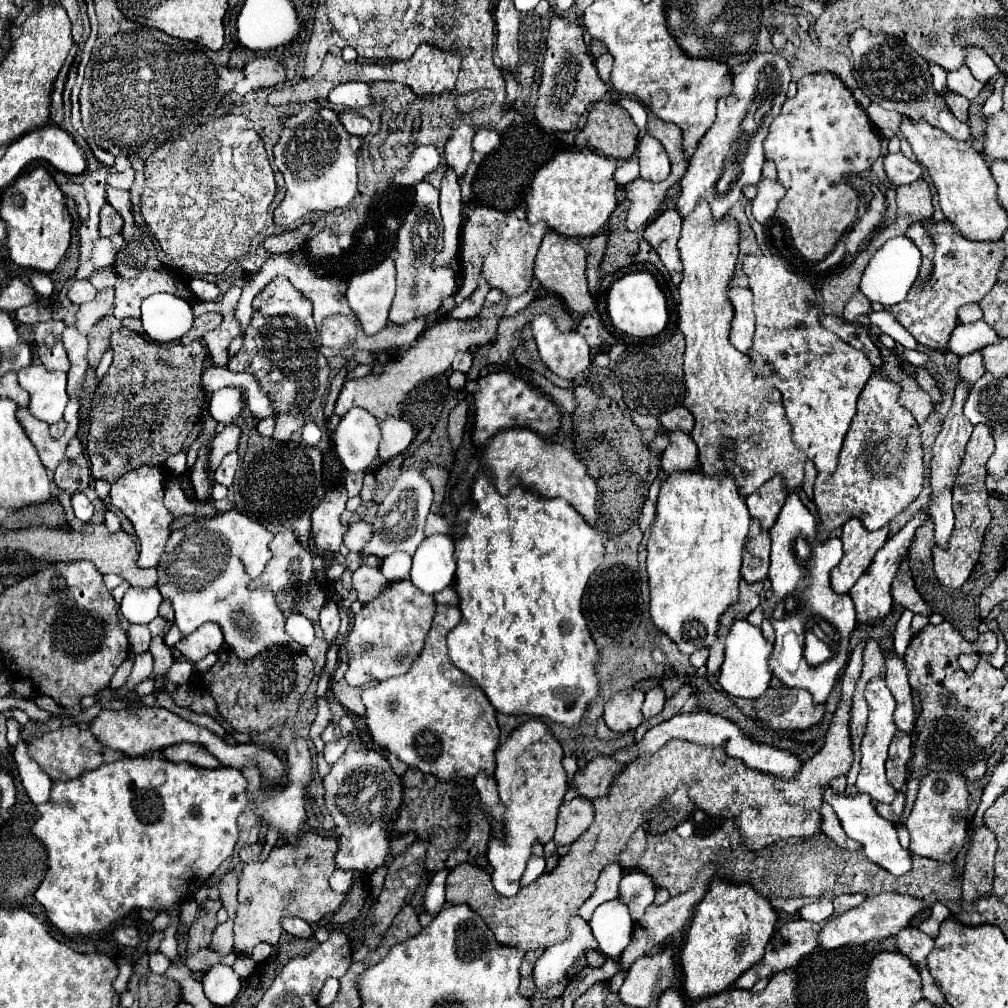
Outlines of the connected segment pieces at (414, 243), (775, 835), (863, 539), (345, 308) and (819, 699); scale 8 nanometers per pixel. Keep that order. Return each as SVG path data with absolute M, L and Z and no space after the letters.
M421 181L415 185L415 205L405 217L397 235L397 293L389 309L389 321L409 323L417 317L427 317L441 307L445 297L455 293L455 271L451 267L435 267L435 255L441 253L441 215L439 191Z
M863 643L855 647L845 669L843 699L833 715L823 749L813 759L803 763L799 775L791 781L749 769L741 759L727 757L721 753L721 749L703 747L683 739L667 741L653 757L639 757L623 773L619 773L613 779L607 797L593 799L595 819L591 827L571 845L569 853L559 859L553 871L545 871L541 877L537 877L537 881L521 887L515 897L503 897L491 885L491 875L487 871L471 863L457 865L457 869L451 869L447 875L446 901L451 905L469 905L487 923L501 945L535 951L565 941L571 935L569 919L575 917L579 907L595 893L595 883L603 867L617 861L617 855L625 849L635 829L647 823L647 813L683 785L689 787L689 799L697 809L711 817L733 819L751 851L763 849L785 837L811 837L819 833L819 809L825 786L831 782L821 781L821 757L833 757L833 769L841 769L841 757L853 757L849 707L863 667L861 653Z
M849 519L843 525L843 559L831 569L831 585L835 593L849 593L855 581L871 565L875 553L885 545L889 537L889 525L877 531L867 531L859 519Z
M277 255L277 257L271 257L271 259L267 259L267 261L263 263L263 267L253 275L253 283L251 283L251 285L243 287L243 295L241 295L241 301L239 301L239 305L237 305L237 319L239 319L239 323L241 323L243 329L247 329L247 325L249 325L249 319L251 319L251 301L253 301L255 293L261 291L269 281L273 281L273 279L279 277L279 275L287 277L287 279L313 303L313 319L315 319L315 325L317 325L317 327L321 327L321 319L325 319L325 317L329 317L329 315L349 313L349 305L347 305L347 301L345 301L345 281L335 276L317 275L307 263L301 263L301 265L293 263L291 255Z
M845 653L837 655L837 657L831 657L827 659L825 663L817 665L817 667L811 667L805 659L801 661L799 669L795 673L789 673L789 671L779 671L779 669L773 669L773 661L769 661L769 667L773 671L775 677L779 677L787 687L799 687L799 689L807 689L811 695L813 695L813 701L815 703L825 703L825 699L829 697L829 693L833 691L835 687L835 681L837 681L837 673L839 669L845 665Z

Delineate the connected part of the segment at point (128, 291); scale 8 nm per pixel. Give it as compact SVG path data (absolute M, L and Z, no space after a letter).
M145 269L137 279L125 281L117 279L115 285L115 309L113 315L117 319L127 319L127 317L139 317L139 305L145 297L153 293L173 293L183 297L183 291L187 289L185 283L169 277L167 273L161 273L157 269Z

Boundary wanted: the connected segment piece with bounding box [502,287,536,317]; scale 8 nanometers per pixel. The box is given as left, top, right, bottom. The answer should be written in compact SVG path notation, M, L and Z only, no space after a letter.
M530 287L524 294L509 298L502 317L512 316L519 310L524 309L535 298L535 294L535 289Z

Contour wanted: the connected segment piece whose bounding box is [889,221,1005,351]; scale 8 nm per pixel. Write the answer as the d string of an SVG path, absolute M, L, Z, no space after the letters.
M949 221L933 223L931 227L925 229L935 241L933 277L931 281L927 281L925 287L921 289L913 287L909 291L909 297L899 305L889 307L889 311L897 315L899 323L917 339L919 345L945 351L949 337L957 327L955 311L965 303L981 301L991 291L997 279L997 271L1005 261L1005 253L1003 253L1003 241L993 241L993 243L969 241L961 237Z

